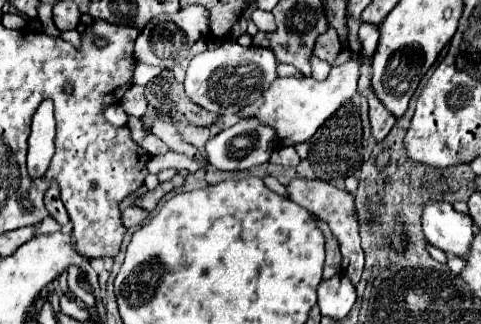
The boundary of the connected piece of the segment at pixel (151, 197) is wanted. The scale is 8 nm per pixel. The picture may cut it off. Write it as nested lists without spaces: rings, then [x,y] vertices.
[[[176,175],[174,179],[170,179],[170,181],[166,181],[166,183],[160,183],[154,191],[148,191],[144,197],[136,199],[136,205],[144,207],[144,209],[148,209],[148,211],[154,211],[154,209],[156,209],[156,205],[158,205],[158,201],[160,201],[168,191],[172,191],[172,189],[180,187],[182,183],[184,183],[184,179],[182,179],[180,175]]]

